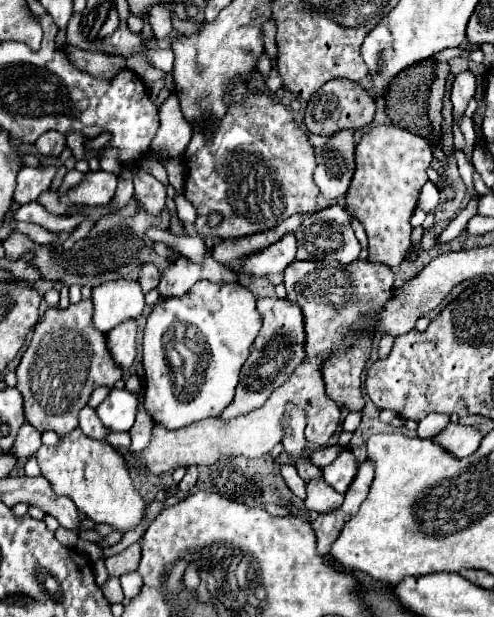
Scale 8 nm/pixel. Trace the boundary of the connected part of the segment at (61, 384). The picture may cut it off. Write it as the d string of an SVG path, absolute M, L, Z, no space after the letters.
M82 299L68 309L48 309L44 319L34 327L32 341L16 369L16 387L24 397L26 421L40 433L48 429L58 435L70 433L78 427L78 413L88 403L92 391L100 385L112 389L122 379L122 369L110 357L106 335L94 329L92 313L92 301Z

